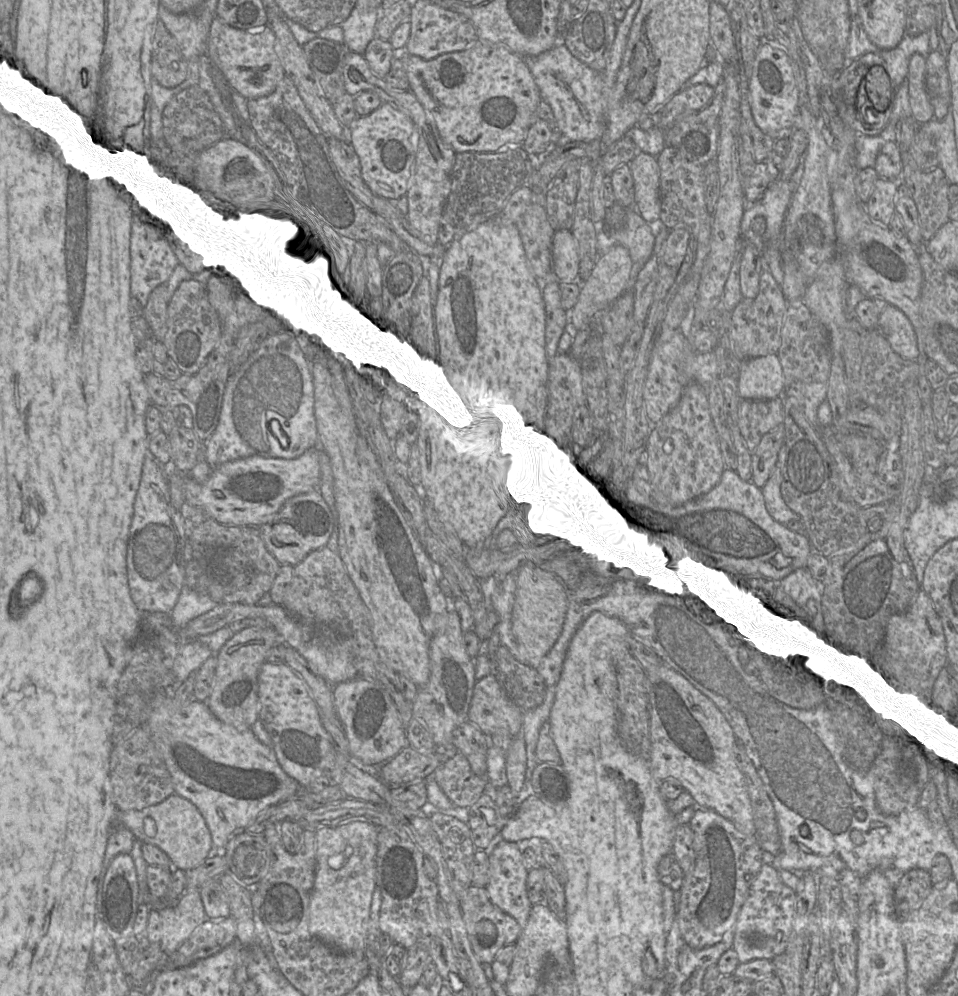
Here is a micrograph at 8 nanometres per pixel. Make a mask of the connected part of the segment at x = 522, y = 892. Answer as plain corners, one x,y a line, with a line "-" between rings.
502,840
488,855
489,882
485,886
490,901
504,914
512,916
519,924
521,930
526,926
532,904
530,903
526,880
528,871
523,865
522,852
517,843

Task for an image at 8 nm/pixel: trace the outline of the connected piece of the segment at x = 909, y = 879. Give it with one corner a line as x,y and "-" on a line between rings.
911,868
905,872
894,888
894,902
900,919
920,907
933,888
930,871

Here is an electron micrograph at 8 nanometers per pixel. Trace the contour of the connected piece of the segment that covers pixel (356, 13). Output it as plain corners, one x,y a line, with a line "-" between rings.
355,4
348,17
341,23
343,45
347,51
361,54
365,44
374,36
374,27
381,16
379,7

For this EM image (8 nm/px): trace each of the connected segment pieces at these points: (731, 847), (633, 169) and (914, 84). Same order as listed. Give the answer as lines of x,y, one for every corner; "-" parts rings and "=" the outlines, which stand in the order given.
696,807
689,825
694,833
694,862
688,873
684,874
678,918
685,942
692,949
700,950
720,942
724,934
735,926
750,885
765,860
764,851
755,837
742,833
733,822
713,810
=
637,153
630,162
630,173
633,180
634,203
642,220
656,235
656,221
659,219
659,169
656,158
=
914,54
908,65
908,95
912,117
920,125
934,118
934,109
925,86
925,71
925,57

